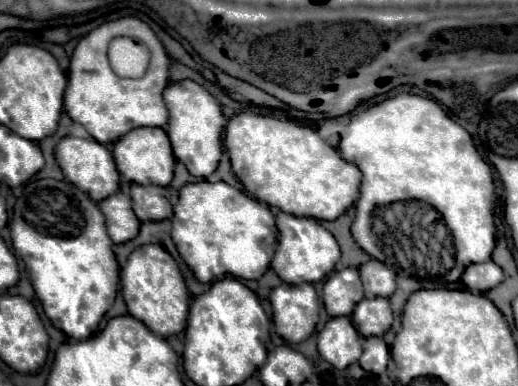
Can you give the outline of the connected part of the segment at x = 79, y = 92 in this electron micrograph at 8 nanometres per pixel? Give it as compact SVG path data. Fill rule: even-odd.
M127 16L113 22L105 22L93 32L89 32L71 56L69 66L69 84L65 90L63 108L69 118L81 124L97 142L109 144L119 140L131 128L139 126L165 126L167 124L167 106L163 104L163 90L169 84L169 56L161 46L153 30L139 18ZM117 36L131 36L147 44L151 50L151 62L143 78L119 78L109 66L107 46Z

